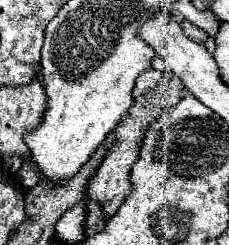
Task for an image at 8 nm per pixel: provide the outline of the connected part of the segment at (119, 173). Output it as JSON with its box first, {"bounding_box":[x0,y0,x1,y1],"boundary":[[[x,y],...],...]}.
{"bounding_box":[89,73,187,219],"boundary":[[[169,73],[161,83],[157,83],[153,89],[149,89],[147,93],[143,93],[135,99],[127,117],[113,131],[113,137],[115,137],[113,149],[109,149],[109,157],[105,157],[105,161],[101,163],[101,169],[97,169],[97,173],[93,175],[93,181],[89,183],[89,197],[103,205],[107,219],[125,203],[125,197],[131,193],[133,185],[129,181],[129,175],[131,175],[131,165],[137,161],[139,147],[141,147],[141,141],[143,141],[143,133],[155,121],[157,113],[161,113],[163,109],[169,111],[169,107],[175,107],[185,93],[187,91],[181,85],[181,79],[173,77],[173,73]]]}

